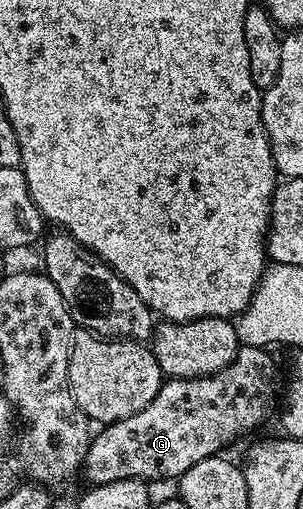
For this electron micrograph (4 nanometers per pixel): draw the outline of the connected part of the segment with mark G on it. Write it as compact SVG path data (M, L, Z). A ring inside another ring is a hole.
M238 346L233 363L214 375L204 375L194 379L170 379L162 382L159 393L147 405L147 409L139 409L139 413L131 413L131 417L123 417L123 421L106 423L101 431L92 436L89 452L85 458L83 475L96 485L107 481L123 481L124 479L173 479L180 480L191 465L199 465L212 455L221 455L228 443L244 437L253 431L269 415L273 402L278 402L277 363L269 356L270 352L263 347Z

